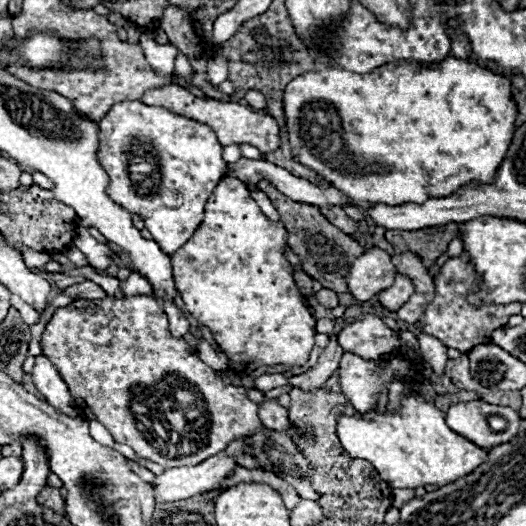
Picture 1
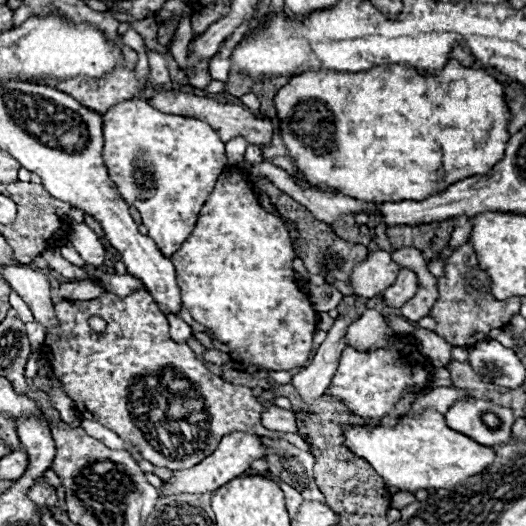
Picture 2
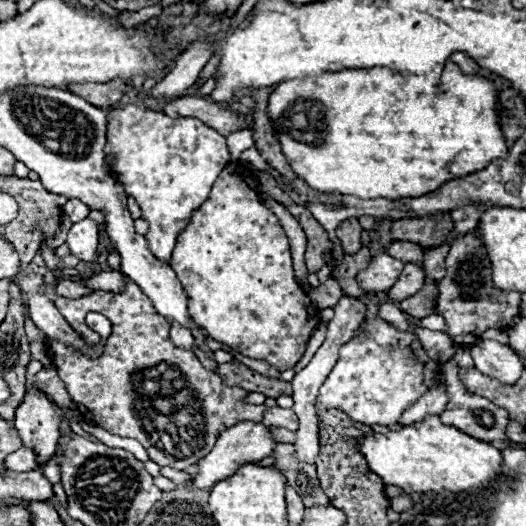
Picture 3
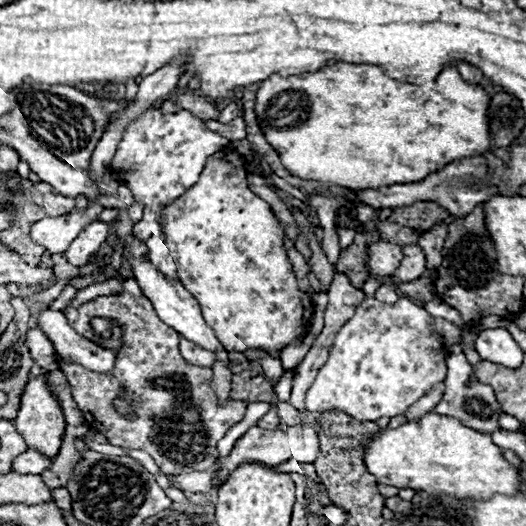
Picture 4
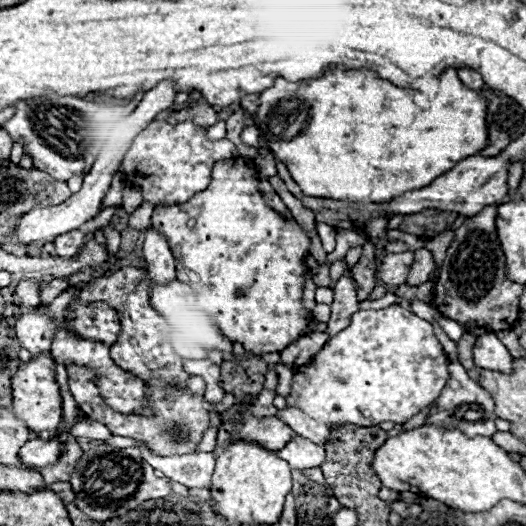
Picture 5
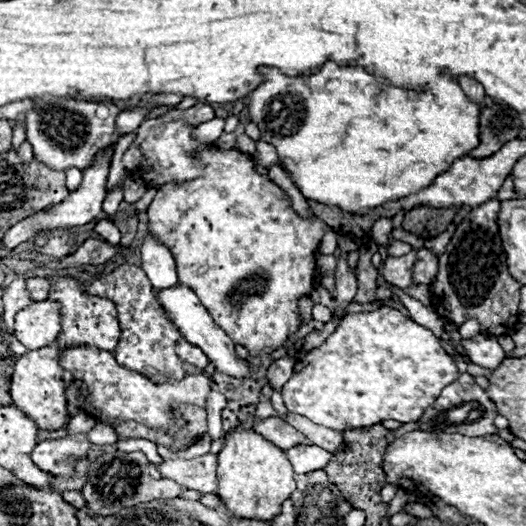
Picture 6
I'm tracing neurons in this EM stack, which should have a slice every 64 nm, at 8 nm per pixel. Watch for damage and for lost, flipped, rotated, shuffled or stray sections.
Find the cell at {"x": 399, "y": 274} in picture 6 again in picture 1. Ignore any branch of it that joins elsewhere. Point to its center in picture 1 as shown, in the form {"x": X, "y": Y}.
{"x": 374, "y": 271}

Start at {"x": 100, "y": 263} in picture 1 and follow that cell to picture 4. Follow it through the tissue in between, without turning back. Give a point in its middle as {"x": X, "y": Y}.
{"x": 83, "y": 252}

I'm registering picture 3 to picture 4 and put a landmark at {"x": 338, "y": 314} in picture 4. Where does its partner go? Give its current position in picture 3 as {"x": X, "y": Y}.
{"x": 341, "y": 325}

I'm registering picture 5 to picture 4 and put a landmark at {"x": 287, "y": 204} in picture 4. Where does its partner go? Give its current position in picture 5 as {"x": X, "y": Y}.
{"x": 297, "y": 217}

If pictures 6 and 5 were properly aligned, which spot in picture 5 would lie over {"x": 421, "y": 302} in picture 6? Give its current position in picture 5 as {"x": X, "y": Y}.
{"x": 422, "y": 297}

